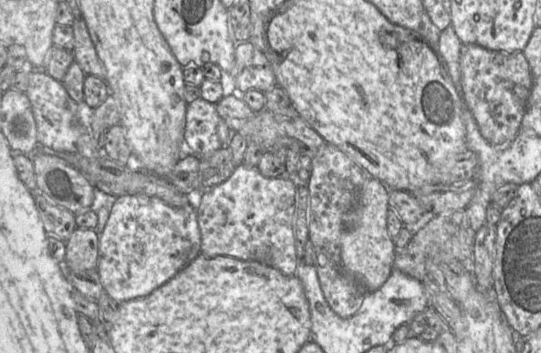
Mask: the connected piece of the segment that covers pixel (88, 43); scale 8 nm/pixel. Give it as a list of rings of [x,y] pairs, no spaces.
[[[75,18],[71,27],[74,36],[72,50],[74,61],[78,63],[85,75],[92,75],[104,80],[106,71],[97,56],[84,19]]]

